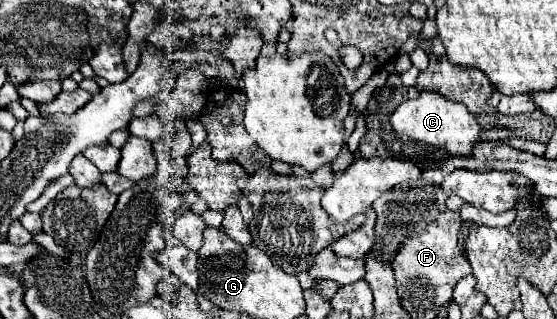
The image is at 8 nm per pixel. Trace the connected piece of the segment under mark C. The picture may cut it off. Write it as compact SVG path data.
M424 91L420 93L418 99L404 101L396 107L392 115L392 127L394 131L420 141L424 145L444 149L452 157L468 157L474 151L474 145L478 145L480 139L480 125L476 123L476 117L466 111L464 105L454 103L442 95L436 95L434 91Z

